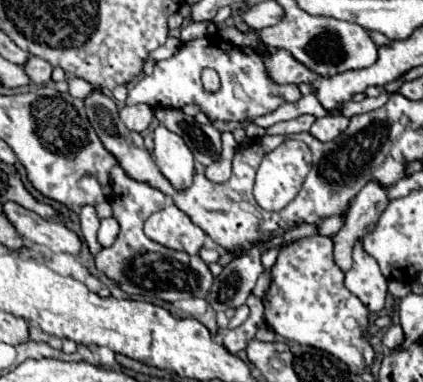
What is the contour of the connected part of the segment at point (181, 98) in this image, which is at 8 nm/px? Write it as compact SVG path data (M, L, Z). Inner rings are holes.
M207 35L203 39L193 39L183 43L179 51L155 65L153 75L143 75L127 95L127 105L145 103L149 107L175 107L181 109L189 103L199 103L201 111L209 115L211 121L244 122L275 111L283 101L301 99L297 85L277 85L267 73L261 53L243 53L241 47L231 45L219 35ZM213 67L221 77L221 89L217 93L205 93L201 85L201 71Z

